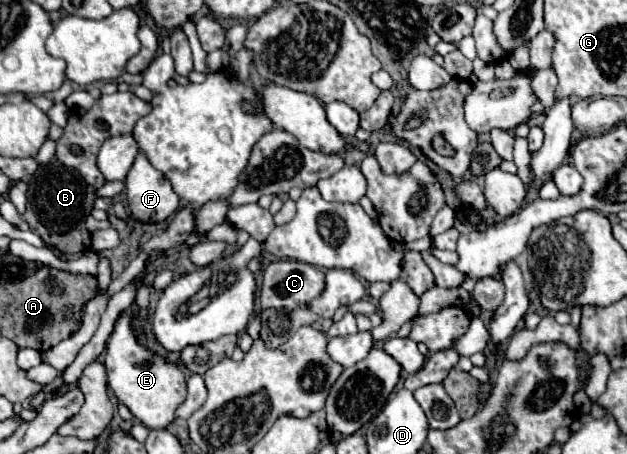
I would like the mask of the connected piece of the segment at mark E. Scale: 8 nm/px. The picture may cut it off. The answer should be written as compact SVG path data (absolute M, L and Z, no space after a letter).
M133 308L123 310L115 320L115 328L107 340L105 368L109 376L109 388L115 392L119 402L123 402L147 428L167 428L175 420L175 410L185 400L185 374L175 362L169 362L167 358L139 344L131 316Z

